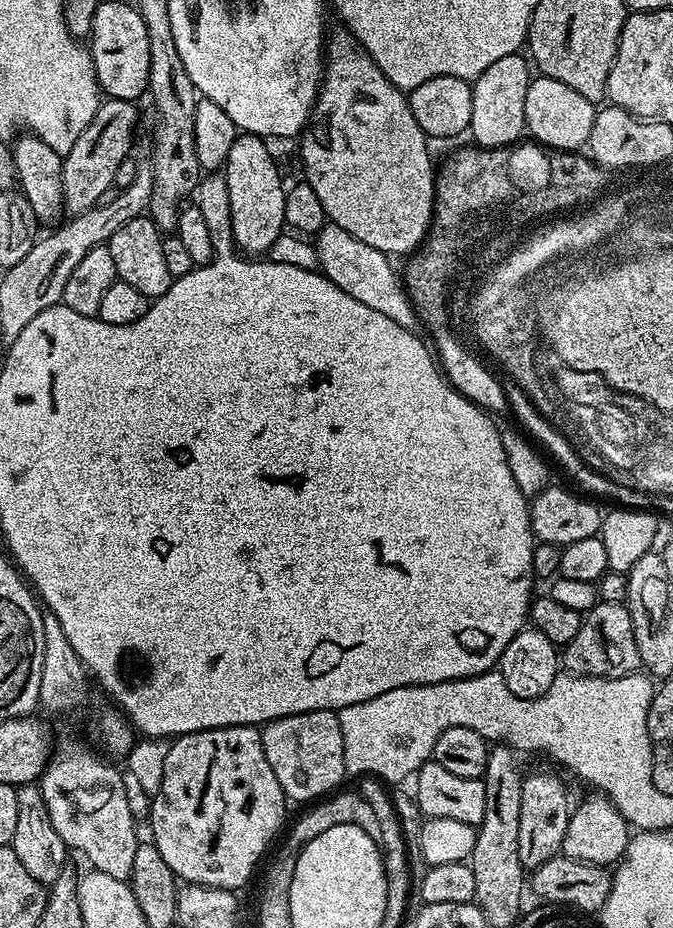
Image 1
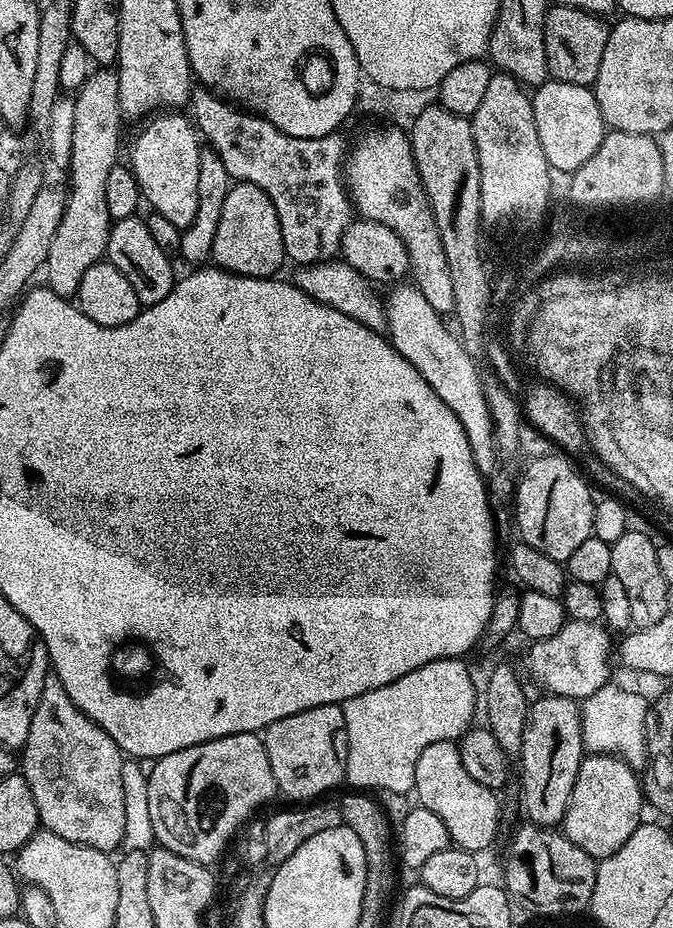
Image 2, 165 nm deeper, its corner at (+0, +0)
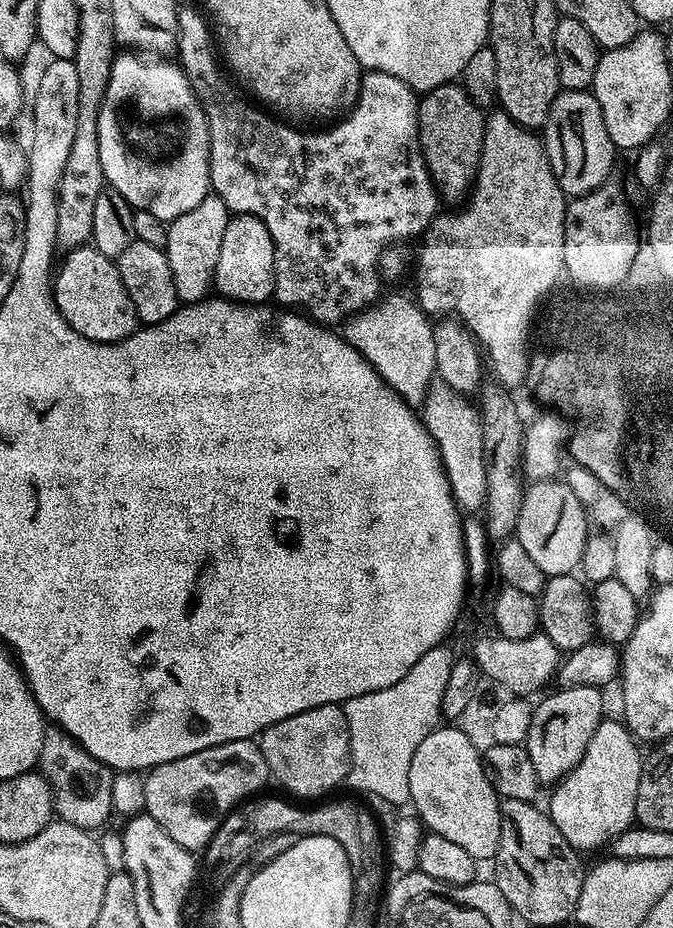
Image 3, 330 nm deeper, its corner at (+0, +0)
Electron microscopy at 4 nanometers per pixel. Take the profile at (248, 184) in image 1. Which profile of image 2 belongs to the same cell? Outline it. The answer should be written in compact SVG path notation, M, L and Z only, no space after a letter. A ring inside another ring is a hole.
M243 182L233 183L222 205L222 218L218 218L218 234L214 234L214 246L210 257L215 267L225 272L250 278L272 278L286 264L282 230L274 202L258 186Z

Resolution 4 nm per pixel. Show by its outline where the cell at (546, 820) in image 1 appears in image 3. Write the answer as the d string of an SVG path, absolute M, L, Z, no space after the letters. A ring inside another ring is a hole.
M561 687L559 691L535 705L525 745L535 773L544 784L557 783L577 765L605 715L604 696L600 693L603 691L599 687Z

